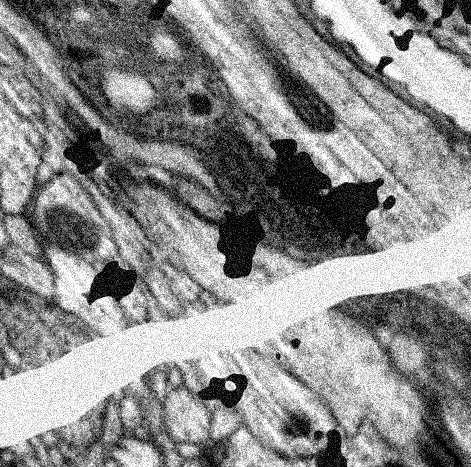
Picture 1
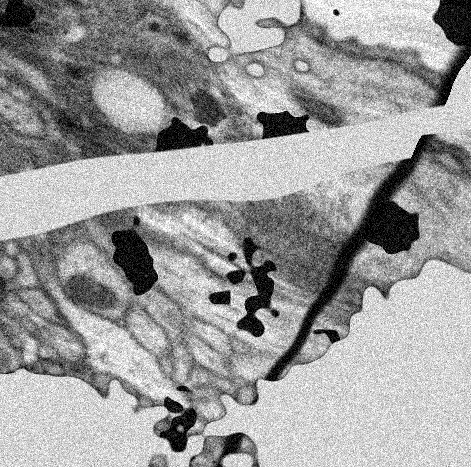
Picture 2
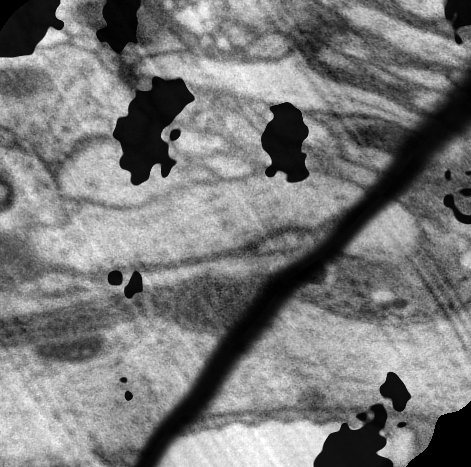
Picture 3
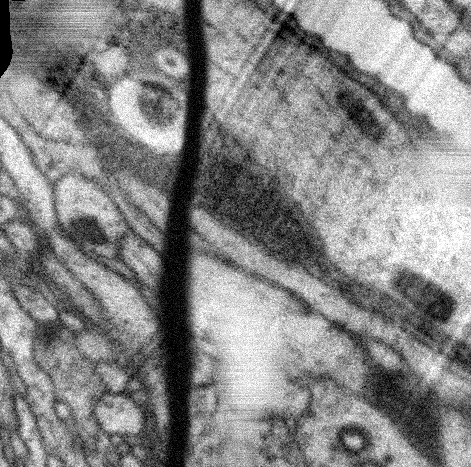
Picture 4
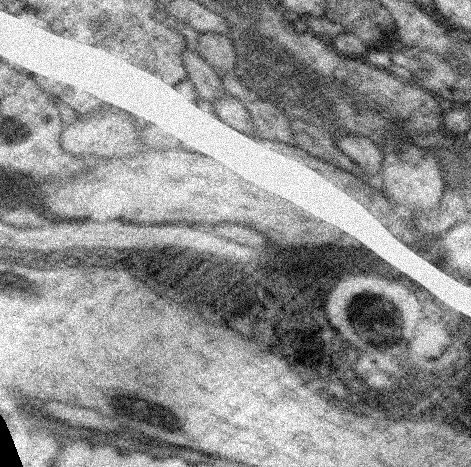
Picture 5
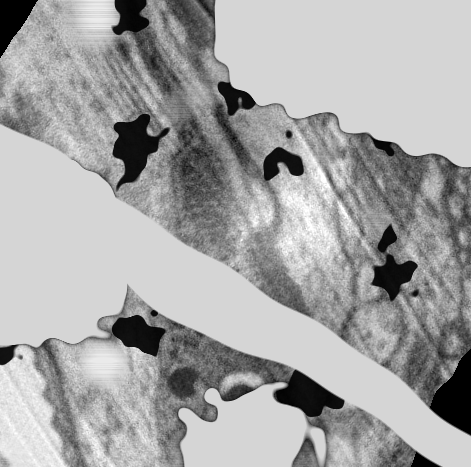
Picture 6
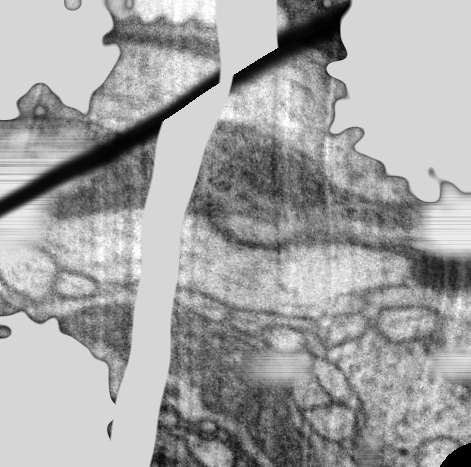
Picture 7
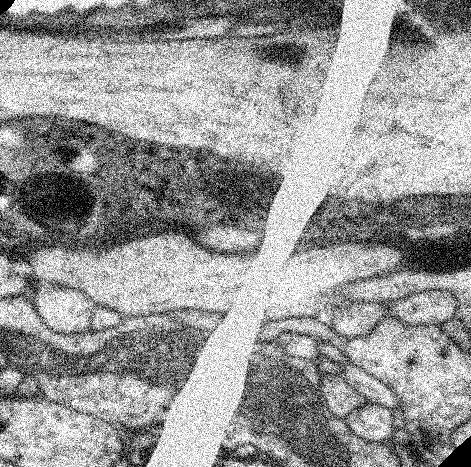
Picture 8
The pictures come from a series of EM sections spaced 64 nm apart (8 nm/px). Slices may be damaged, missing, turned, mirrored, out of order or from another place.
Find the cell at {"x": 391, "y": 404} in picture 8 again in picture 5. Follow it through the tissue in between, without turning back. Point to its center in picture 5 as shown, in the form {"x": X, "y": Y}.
{"x": 207, "y": 83}

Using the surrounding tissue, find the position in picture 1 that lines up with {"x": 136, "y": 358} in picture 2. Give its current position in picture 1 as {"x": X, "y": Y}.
{"x": 104, "y": 307}

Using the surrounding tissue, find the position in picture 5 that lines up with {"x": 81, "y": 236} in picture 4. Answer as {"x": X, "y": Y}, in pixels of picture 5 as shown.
{"x": 401, "y": 144}

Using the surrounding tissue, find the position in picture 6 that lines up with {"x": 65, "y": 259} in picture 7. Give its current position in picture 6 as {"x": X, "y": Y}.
{"x": 346, "y": 309}

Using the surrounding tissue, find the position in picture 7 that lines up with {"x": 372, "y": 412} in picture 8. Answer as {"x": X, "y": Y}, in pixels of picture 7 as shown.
{"x": 337, "y": 414}

